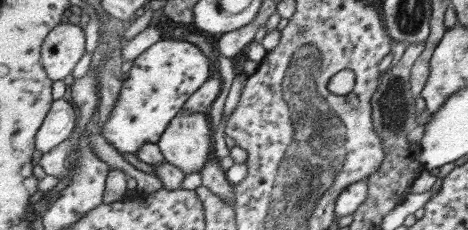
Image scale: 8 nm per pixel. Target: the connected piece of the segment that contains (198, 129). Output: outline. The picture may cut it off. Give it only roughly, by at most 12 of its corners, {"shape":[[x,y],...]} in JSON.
{"shape":[[181,110],[158,141],[165,160],[200,172],[214,151],[208,113]]}

